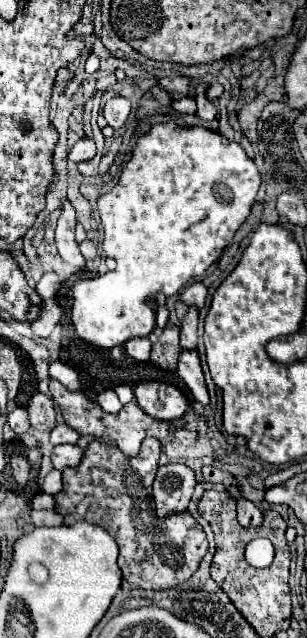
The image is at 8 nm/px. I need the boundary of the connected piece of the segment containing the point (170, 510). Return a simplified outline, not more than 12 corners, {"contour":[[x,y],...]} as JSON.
{"contour":[[159,466],[153,482],[157,516],[187,510],[195,472]]}

